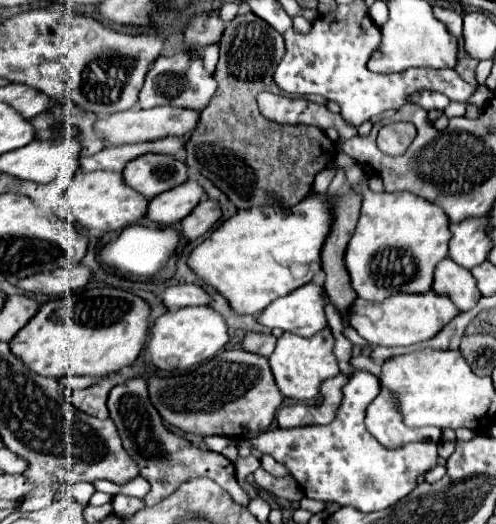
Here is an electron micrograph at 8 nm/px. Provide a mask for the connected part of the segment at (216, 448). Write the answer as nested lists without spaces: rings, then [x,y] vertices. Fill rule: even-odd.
[[[205,436],[203,438],[203,444],[205,444],[205,448],[207,450],[211,450],[211,452],[221,452],[229,442],[239,442],[239,440],[235,440],[235,438],[227,438],[227,436]]]

